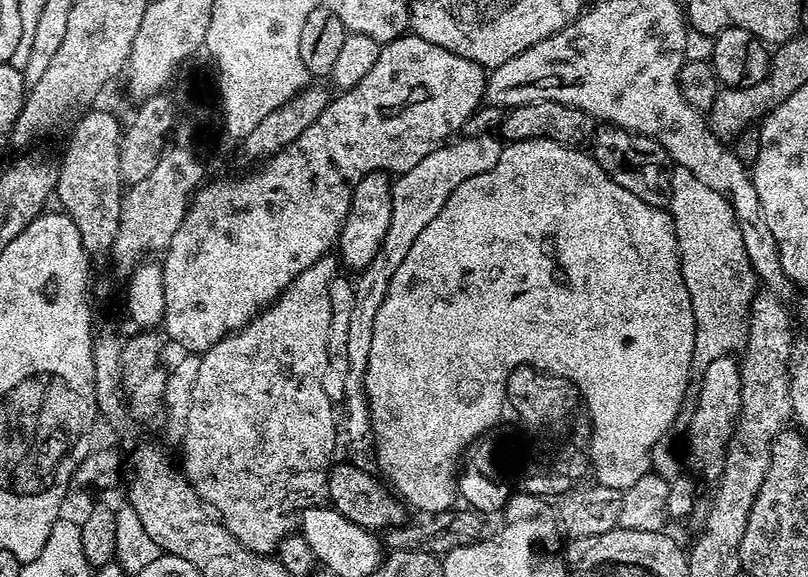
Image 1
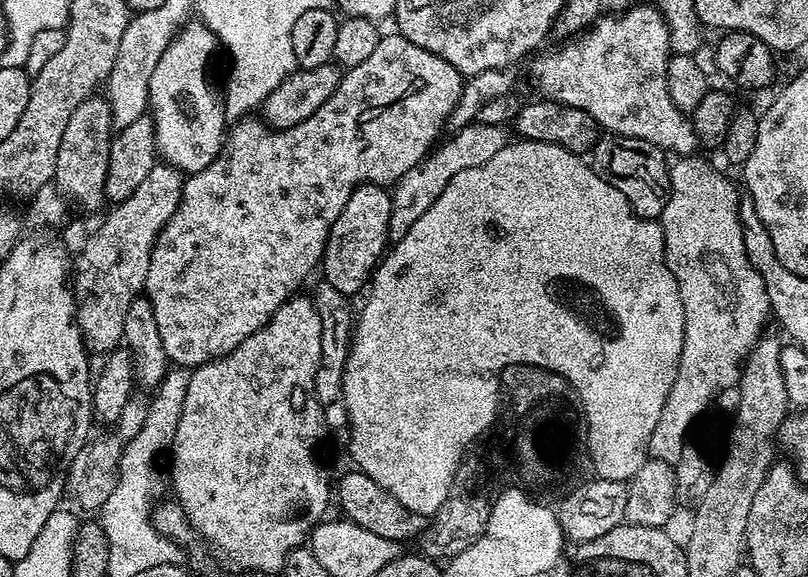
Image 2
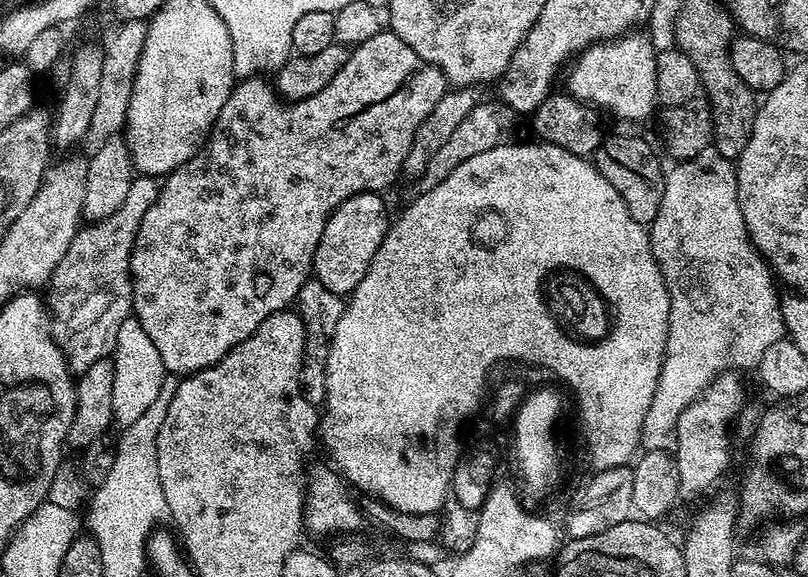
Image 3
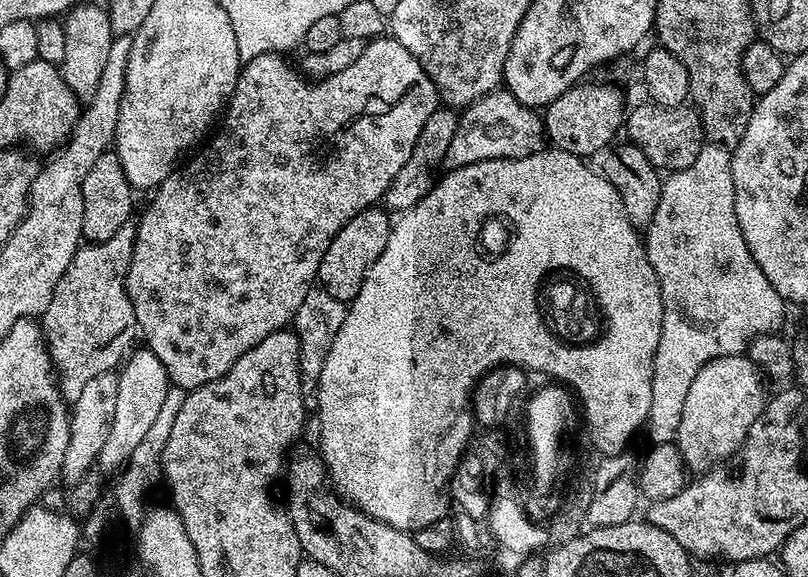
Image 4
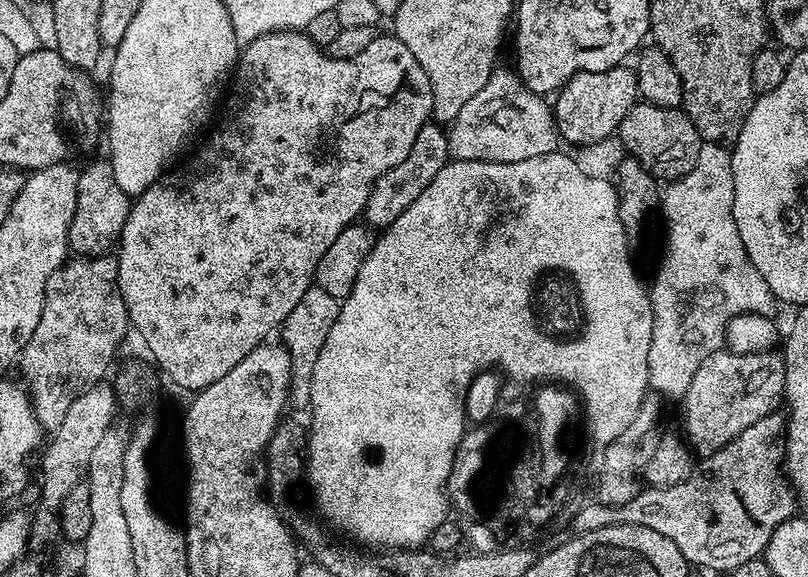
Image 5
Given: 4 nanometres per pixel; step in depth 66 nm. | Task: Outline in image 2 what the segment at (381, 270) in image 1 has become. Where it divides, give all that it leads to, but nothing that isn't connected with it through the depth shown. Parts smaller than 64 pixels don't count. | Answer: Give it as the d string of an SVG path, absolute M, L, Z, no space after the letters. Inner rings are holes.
M479 122L455 129L448 141L445 139L439 146L433 147L419 164L414 165L406 174L402 174L402 178L396 181L390 192L392 205L388 227L389 241L395 242L404 237L406 230L410 230L410 226L414 226L414 222L418 222L418 218L422 218L422 214L426 214L426 210L434 206L438 194L446 190L454 174L462 174L462 170L470 170L470 166L482 166L490 162L490 158L494 158L494 154L498 154L498 150L502 150L504 145L509 143L510 136L504 132L507 131L501 126Z

